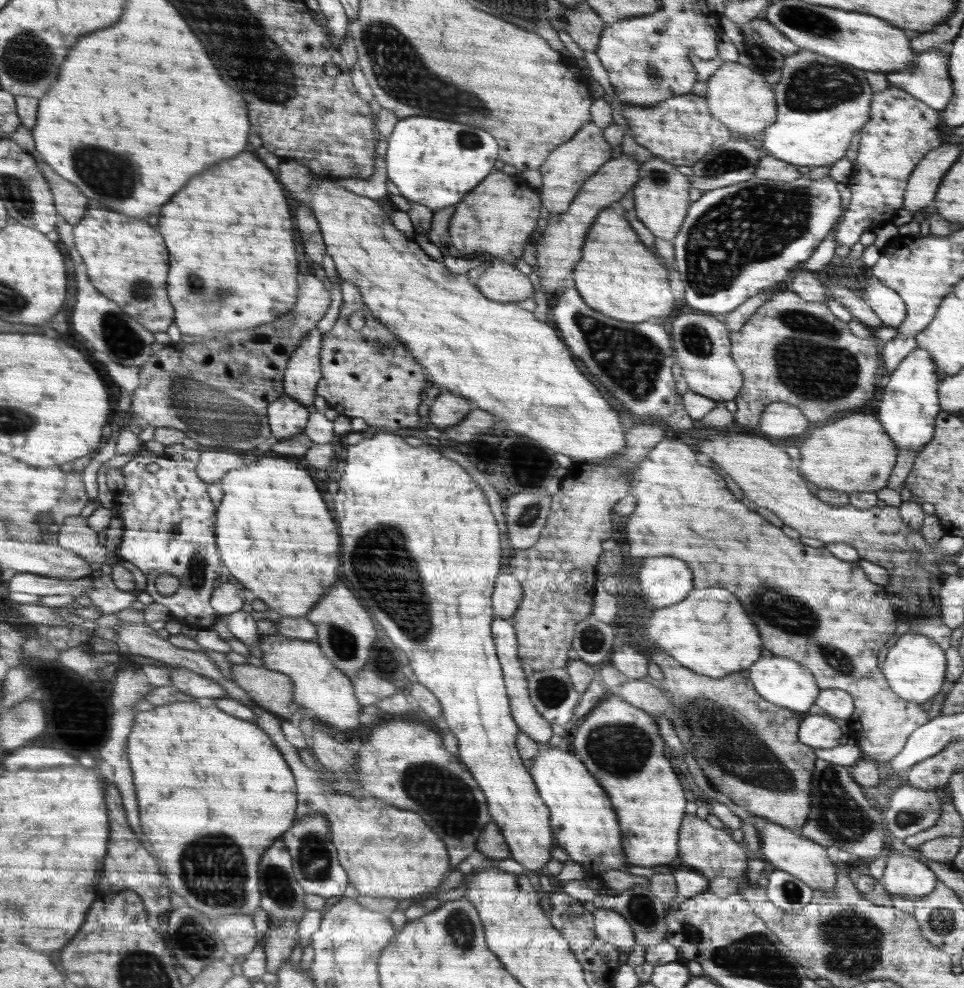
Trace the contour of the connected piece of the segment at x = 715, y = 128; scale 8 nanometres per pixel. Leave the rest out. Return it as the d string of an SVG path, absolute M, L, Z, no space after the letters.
M674 95L654 105L638 105L624 103L622 116L628 120L626 132L632 138L650 150L660 159L678 166L692 166L705 158L712 150L728 143L731 130L713 116L709 110L709 102L705 97L694 95Z

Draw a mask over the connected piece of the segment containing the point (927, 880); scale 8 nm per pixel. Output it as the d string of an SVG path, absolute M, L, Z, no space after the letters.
M889 850L885 853L889 864L878 879L890 895L923 897L934 891L937 878L924 862Z

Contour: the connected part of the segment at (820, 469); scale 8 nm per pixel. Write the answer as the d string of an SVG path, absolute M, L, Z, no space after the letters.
M850 413L809 432L800 449L801 476L818 489L856 494L875 492L888 487L892 478L892 441L880 420L870 414Z

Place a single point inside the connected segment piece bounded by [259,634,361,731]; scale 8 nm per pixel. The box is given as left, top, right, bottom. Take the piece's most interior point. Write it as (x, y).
(320, 688)

